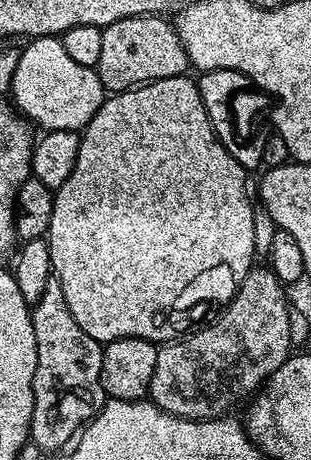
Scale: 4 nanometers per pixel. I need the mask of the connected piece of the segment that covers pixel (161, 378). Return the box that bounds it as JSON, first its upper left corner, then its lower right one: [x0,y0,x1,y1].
[148,264,293,420]

